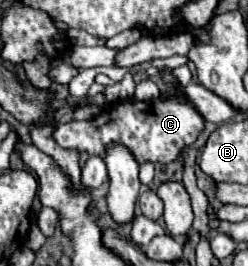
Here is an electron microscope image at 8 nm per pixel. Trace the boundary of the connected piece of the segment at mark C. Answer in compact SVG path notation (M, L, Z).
M176 81L172 89L166 91L166 97L154 101L126 101L118 105L104 105L102 111L88 121L70 121L54 129L52 137L64 149L74 149L78 153L86 151L88 155L104 157L108 145L120 143L134 153L134 159L142 163L172 163L176 161L186 147L190 147L204 129L204 117L182 97L180 83Z

